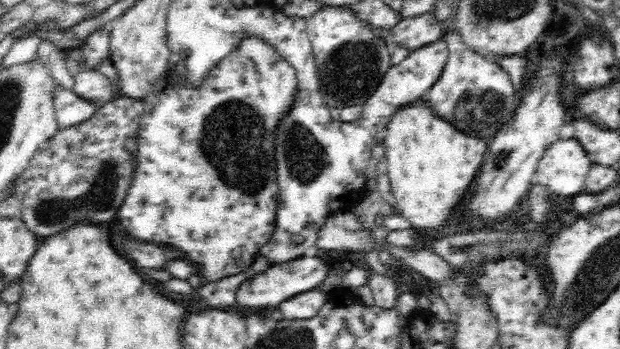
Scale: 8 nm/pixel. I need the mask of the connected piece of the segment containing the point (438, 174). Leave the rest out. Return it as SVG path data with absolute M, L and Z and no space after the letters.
M421 100L401 107L390 118L382 136L387 174L396 196L394 208L399 215L406 217L416 230L469 222L464 205L488 151L486 139L459 132L454 125L436 118Z

